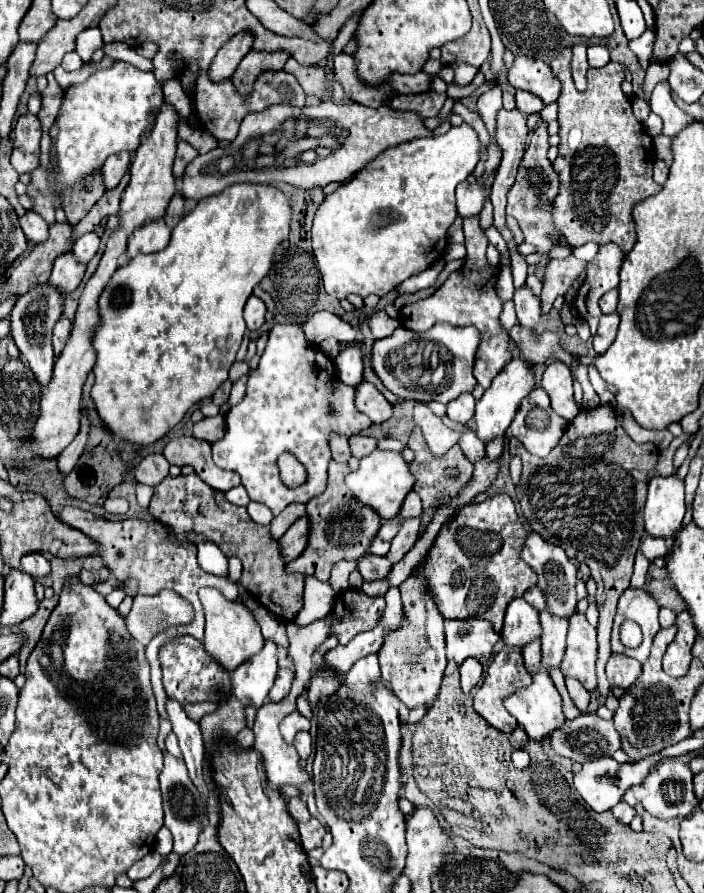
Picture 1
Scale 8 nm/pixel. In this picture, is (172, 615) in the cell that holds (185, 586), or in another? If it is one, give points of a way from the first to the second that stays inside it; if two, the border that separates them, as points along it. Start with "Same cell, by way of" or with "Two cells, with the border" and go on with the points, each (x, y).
Two cells, with the border (162, 591), (173, 590), (176, 591), (179, 595), (181, 595), (181, 597), (187, 599), (187, 601), (191, 603), (191, 605), (193, 606), (194, 616)

